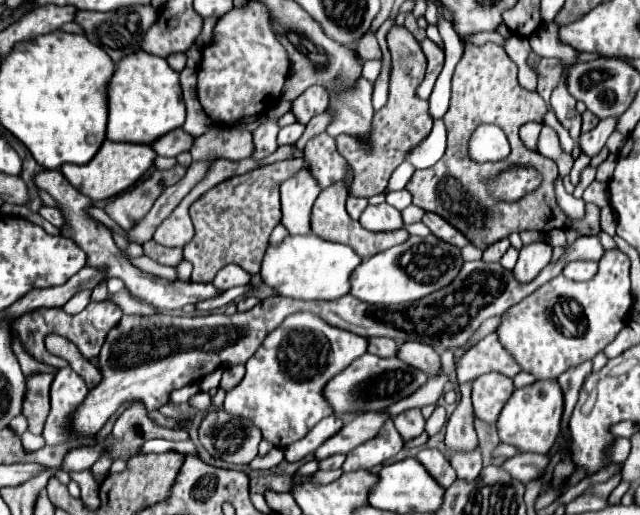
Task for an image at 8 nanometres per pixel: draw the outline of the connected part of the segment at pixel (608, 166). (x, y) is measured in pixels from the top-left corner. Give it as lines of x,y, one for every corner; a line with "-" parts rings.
610,153
610,157
598,167
598,173
596,173
596,181
602,181
602,183
608,183
610,177
612,177
612,171
614,171
614,165
616,165
616,155

